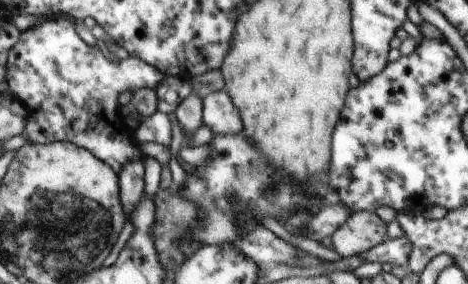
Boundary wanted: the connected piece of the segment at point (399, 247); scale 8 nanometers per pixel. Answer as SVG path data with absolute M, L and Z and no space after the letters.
M403 236L400 239L387 238L383 243L357 256L365 262L391 263L392 266L408 268L409 253L411 253L411 241Z

